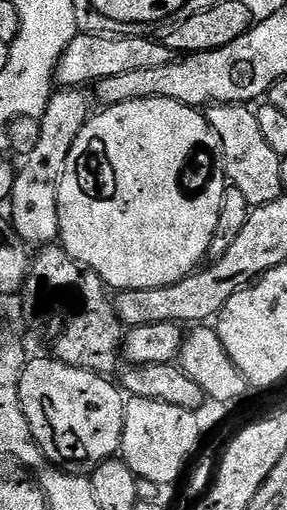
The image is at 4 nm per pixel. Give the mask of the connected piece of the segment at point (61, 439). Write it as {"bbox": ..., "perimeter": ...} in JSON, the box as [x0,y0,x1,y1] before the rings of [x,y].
{"bbox":[17,357,126,473],"perimeter":[[[56,357],[48,358],[30,358],[17,380],[17,392],[27,425],[42,455],[52,466],[66,473],[92,473],[100,463],[114,458],[120,452],[126,396],[116,382],[108,383],[104,374],[72,367]]]}

